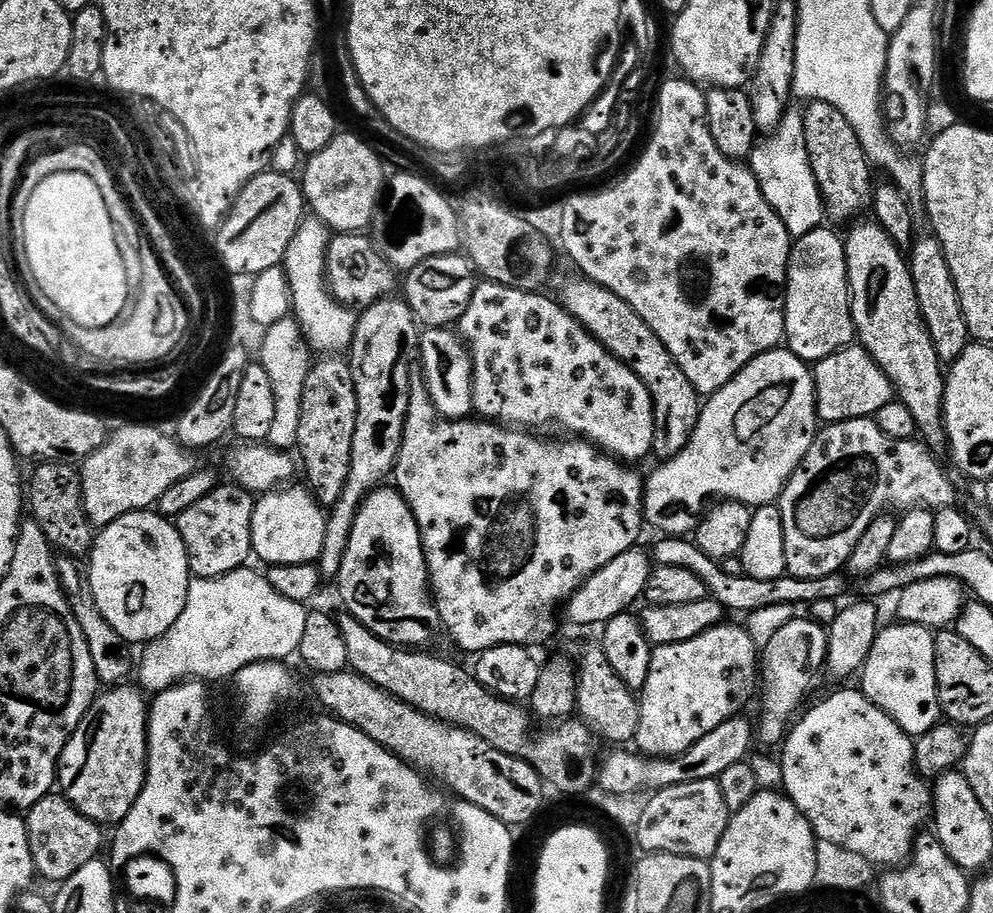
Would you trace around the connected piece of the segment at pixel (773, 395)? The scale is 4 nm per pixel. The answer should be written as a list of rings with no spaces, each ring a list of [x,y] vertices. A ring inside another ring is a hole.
[[[787,347],[772,348],[755,356],[729,384],[707,397],[701,407],[698,426],[690,442],[672,460],[665,460],[660,469],[646,480],[644,518],[664,536],[683,537],[684,508],[693,518],[713,502],[737,500],[749,506],[779,501],[788,479],[806,458],[818,431],[816,415],[816,382],[814,372],[805,361]]]

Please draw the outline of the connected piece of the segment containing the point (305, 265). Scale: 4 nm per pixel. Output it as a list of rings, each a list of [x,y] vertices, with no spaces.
[[[305,218],[286,250],[282,267],[288,277],[290,312],[299,322],[308,347],[316,354],[344,354],[352,347],[358,316],[349,305],[340,304],[332,297],[328,281],[324,279],[329,239],[328,225],[315,218]]]

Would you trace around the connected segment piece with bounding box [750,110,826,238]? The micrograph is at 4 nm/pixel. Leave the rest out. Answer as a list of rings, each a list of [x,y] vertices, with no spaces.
[[[785,111],[776,129],[767,133],[752,149],[750,167],[762,186],[766,202],[770,202],[772,211],[776,213],[777,221],[786,226],[793,238],[810,234],[825,223],[824,199],[818,190],[814,170],[810,170],[804,118],[799,111]]]

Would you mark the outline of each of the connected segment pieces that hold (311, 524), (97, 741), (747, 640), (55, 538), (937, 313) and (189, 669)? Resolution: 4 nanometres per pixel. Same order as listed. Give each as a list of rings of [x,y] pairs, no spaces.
[[[281,486],[273,491],[265,492],[256,501],[256,509],[252,519],[252,550],[255,559],[265,560],[268,566],[316,564],[322,554],[322,542],[326,542],[325,509],[316,503],[316,497],[307,487],[292,487]]]
[[[128,687],[101,691],[59,756],[59,791],[82,815],[101,826],[115,826],[130,814],[148,776],[150,704],[139,687]]]
[[[721,622],[707,628],[698,638],[678,642],[661,648],[653,647],[650,674],[646,686],[639,693],[640,717],[636,731],[635,747],[650,757],[680,756],[690,750],[700,738],[709,734],[727,719],[741,715],[748,703],[753,703],[758,692],[758,644],[744,628]]]
[[[40,462],[35,465],[30,479],[32,485],[31,519],[42,526],[42,534],[52,543],[57,553],[73,558],[84,558],[91,553],[94,529],[82,502],[80,473],[68,462]]]
[[[927,234],[915,241],[910,251],[908,269],[914,282],[914,290],[918,298],[919,312],[926,322],[935,353],[941,363],[951,364],[961,356],[962,350],[970,342],[965,316],[961,312],[958,290],[954,286],[954,278],[948,269],[942,246],[936,241],[935,235]]]
[[[245,566],[234,570],[230,574],[225,576],[219,576],[218,578],[206,578],[201,580],[199,578],[189,579],[188,582],[188,597],[183,604],[184,609],[182,614],[176,616],[174,626],[170,626],[170,630],[164,636],[158,637],[157,640],[152,641],[150,644],[143,645],[141,654],[138,656],[138,676],[140,672],[140,681],[138,681],[139,687],[143,689],[145,693],[155,694],[157,692],[165,692],[170,690],[176,684],[183,684],[185,682],[213,682],[212,680],[228,680],[231,681],[239,672],[246,666],[251,664],[257,664],[263,660],[268,660],[268,648],[276,648],[276,661],[280,662],[280,644],[284,644],[284,604],[288,604],[290,598],[286,598],[279,590],[276,589],[276,585],[272,583],[271,579],[267,575],[259,576],[258,573],[252,569],[252,566]]]

